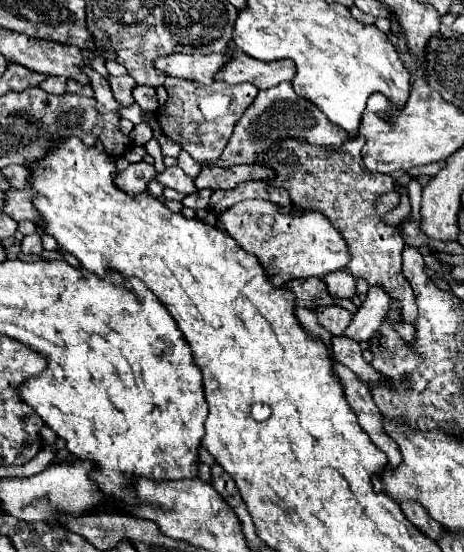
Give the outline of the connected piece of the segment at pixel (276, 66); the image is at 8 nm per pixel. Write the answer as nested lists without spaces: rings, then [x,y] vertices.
[[[235,43],[229,45],[229,61],[223,63],[221,71],[215,75],[217,81],[227,81],[229,85],[235,83],[253,83],[257,89],[269,89],[279,85],[281,81],[291,81],[295,75],[293,61],[257,61],[245,55]]]

